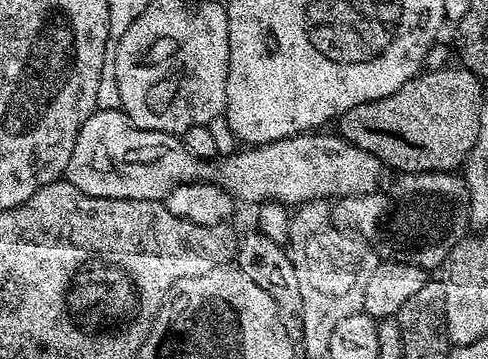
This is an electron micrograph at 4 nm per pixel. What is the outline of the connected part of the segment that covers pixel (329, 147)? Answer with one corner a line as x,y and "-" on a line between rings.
104,108
96,110
89,116
84,122
84,126
80,126
78,131
78,137
76,138
76,146
72,148
72,158
68,162
66,167
66,176
68,177
70,184
76,186
80,190
84,190
84,194
92,194
96,198
120,198
121,200
161,200
165,201
167,194
173,190
176,186
181,184
193,184
195,182
217,182
224,191
229,192
234,197
235,201
242,202
247,200
251,206
257,206
268,200
276,200
279,204
287,206
301,206
307,204
309,200
316,199
329,199
341,198
343,196
351,195
352,189
354,190
374,190
379,187
378,179
381,178
384,165
381,160
376,159
372,154
368,154
368,150
360,150
354,144
350,144
345,138
335,134
330,130
311,130
300,136
283,136
276,142
271,144
260,144
257,146
246,146
241,150
243,152
234,152
231,156
226,156
215,162
213,159
202,159
197,157
196,154
192,154
191,150
188,150
188,146
182,138
179,138
172,132
157,132
156,130
144,130
138,128
136,125
131,124
129,118
126,117
125,112
121,110
115,110
113,108

